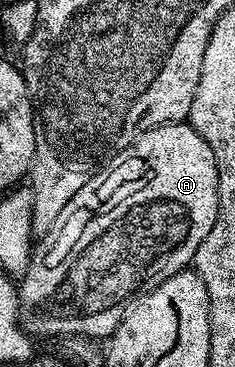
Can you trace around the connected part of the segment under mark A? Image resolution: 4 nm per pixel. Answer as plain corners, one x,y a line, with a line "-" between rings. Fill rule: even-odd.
187,122
181,124
162,124
160,128
148,128
140,131
139,135
135,137
135,140
124,152
116,152
115,155
111,157
106,167
99,171
93,178
89,178
89,182
85,182
85,186
81,186
81,190
77,190
77,194
73,194
73,198
69,198
69,206
65,206
65,210
61,210
60,216
57,217
57,222
53,222
53,226
49,231
34,245
29,266
17,284
19,297
19,326
32,338
38,338
38,336
71,336
67,338
91,338
87,336
110,337
111,333
115,332
117,326
123,321
123,315
125,315
130,305
134,304
140,296
147,295
148,292
151,292
157,286
161,286
161,284
169,278
173,278
173,274
184,271
184,269
194,261
195,255
197,254
197,246
201,246
201,242
205,242
205,234
209,234
209,230
213,230
213,222
217,222
218,213
219,171
217,170
217,162
213,158
213,150
209,150
209,142
205,142
205,138
201,138
201,134
197,134
197,130
191,127
190,123

